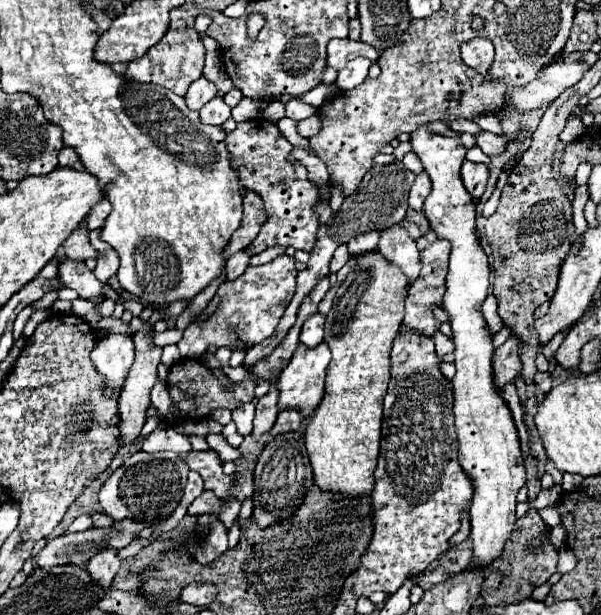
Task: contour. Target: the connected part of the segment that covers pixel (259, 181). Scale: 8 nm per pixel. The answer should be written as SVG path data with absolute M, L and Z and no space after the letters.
M265 118L247 120L237 124L237 128L229 132L225 142L243 186L257 192L265 202L265 212L269 212L265 224L261 226L261 232L251 244L251 254L263 252L271 246L293 246L311 252L315 244L315 232L319 228L317 214L313 212L313 206L319 202L319 192L311 184L305 166L287 162L291 144L285 140L279 128Z

